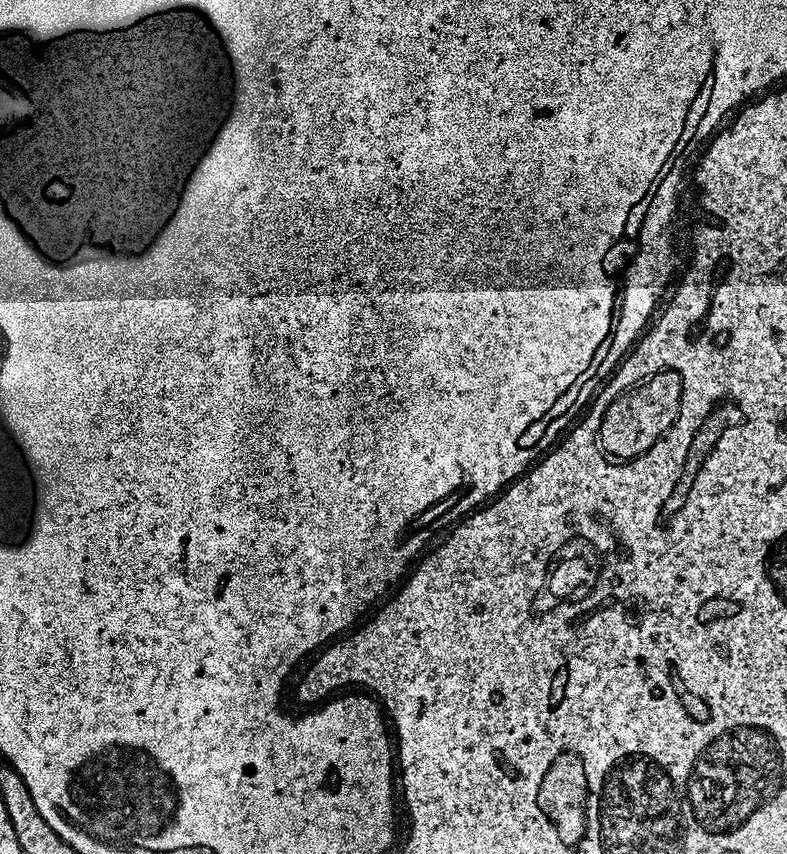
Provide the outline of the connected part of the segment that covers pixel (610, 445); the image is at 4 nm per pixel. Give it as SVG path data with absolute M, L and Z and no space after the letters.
M661 369L638 383L621 384L613 389L612 396L603 397L605 408L598 426L598 442L609 457L629 460L656 444L677 420L681 409L681 376L676 371Z

